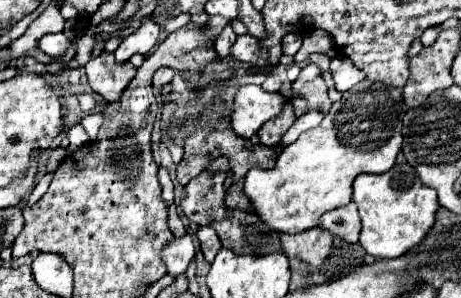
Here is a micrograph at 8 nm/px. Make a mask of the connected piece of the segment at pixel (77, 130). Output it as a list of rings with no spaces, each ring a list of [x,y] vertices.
[[[81,124],[69,128],[69,130],[67,130],[67,138],[69,138],[69,144],[71,144],[73,150],[77,150],[77,148],[81,148],[81,146],[87,146],[87,144],[91,142],[91,138],[87,136],[87,132],[83,130]]]

